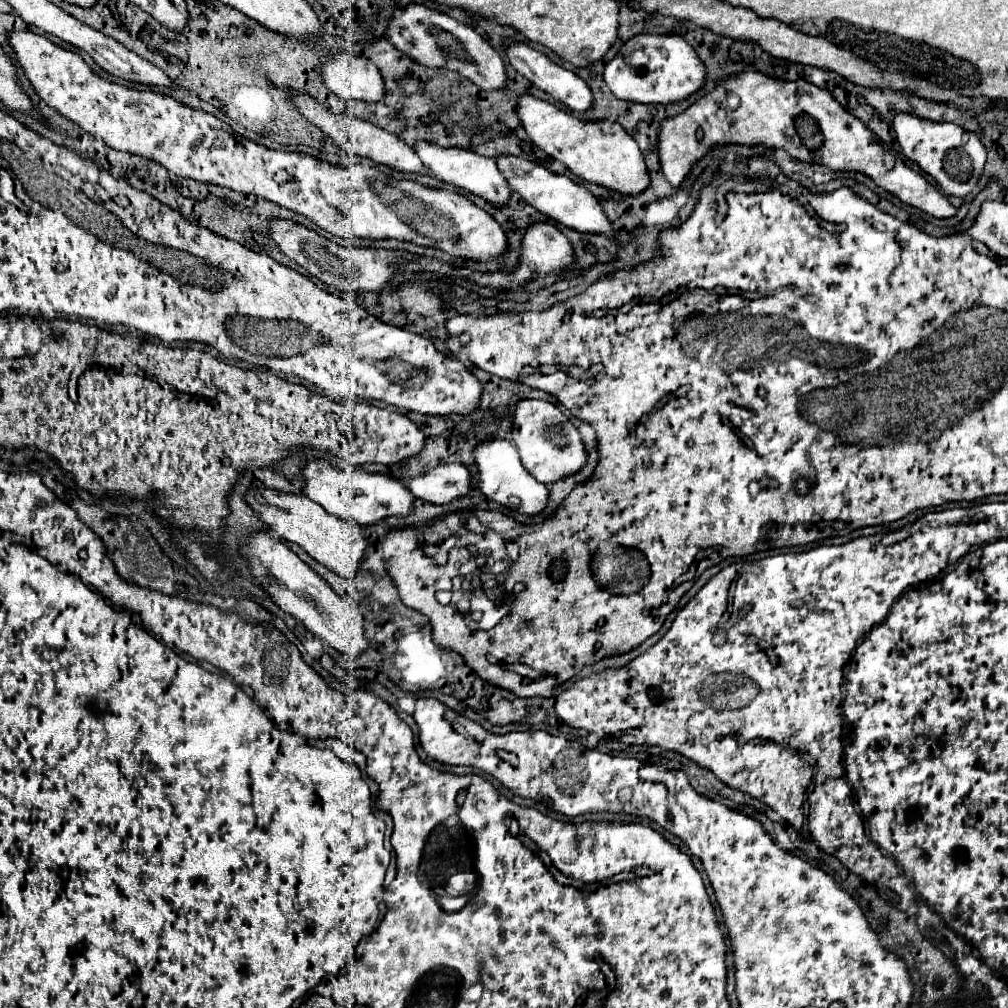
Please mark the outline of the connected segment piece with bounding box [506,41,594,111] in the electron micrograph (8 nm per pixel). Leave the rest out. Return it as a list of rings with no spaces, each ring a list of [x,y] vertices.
[[[510,41],[506,53],[508,53],[510,65],[512,65],[518,73],[522,73],[526,79],[530,79],[530,81],[532,81],[536,87],[540,87],[542,91],[550,93],[556,101],[568,105],[572,111],[588,111],[588,109],[594,107],[594,95],[592,95],[590,85],[588,85],[584,79],[580,79],[576,73],[572,73],[572,71],[568,71],[568,69],[552,63],[546,55],[542,55],[540,51],[528,47],[526,43]]]

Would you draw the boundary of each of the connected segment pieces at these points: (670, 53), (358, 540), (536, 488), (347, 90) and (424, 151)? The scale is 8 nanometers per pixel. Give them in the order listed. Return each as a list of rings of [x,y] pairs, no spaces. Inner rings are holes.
[[[638,35],[620,47],[620,53],[606,63],[604,81],[624,101],[672,105],[682,103],[704,87],[706,67],[696,51],[680,35]]]
[[[264,487],[248,491],[246,501],[260,515],[260,519],[270,527],[274,537],[288,543],[296,543],[312,559],[316,559],[318,563],[322,563],[324,567],[328,567],[330,571],[338,573],[344,579],[354,579],[354,575],[358,575],[358,569],[366,559],[366,549],[368,549],[368,539],[364,537],[360,523],[342,521],[330,515],[322,505],[314,503],[304,495],[280,493]]]
[[[488,439],[474,449],[474,457],[476,457],[476,479],[486,497],[524,515],[538,515],[540,511],[544,511],[544,507],[548,505],[550,489],[544,483],[538,483],[526,471],[526,467],[522,467],[514,443],[506,439]]]
[[[348,51],[330,55],[330,61],[322,65],[320,73],[324,85],[344,99],[378,103],[386,93],[378,67],[370,59],[354,57]]]
[[[418,141],[414,145],[418,157],[422,159],[422,163],[442,181],[454,185],[454,187],[460,187],[472,195],[478,195],[482,199],[486,199],[492,207],[496,209],[502,209],[508,205],[510,201],[510,195],[512,195],[512,189],[508,187],[506,183],[506,177],[502,175],[502,171],[498,171],[498,165],[494,159],[486,159],[486,157],[480,157],[472,151],[464,151],[464,149],[444,149],[444,147],[438,147],[434,143],[426,143],[426,141]]]

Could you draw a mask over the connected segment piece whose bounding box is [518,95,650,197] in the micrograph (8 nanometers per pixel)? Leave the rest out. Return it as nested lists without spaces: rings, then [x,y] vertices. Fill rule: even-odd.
[[[524,95],[520,99],[518,115],[534,145],[548,153],[552,159],[566,165],[574,175],[628,197],[636,197],[650,187],[650,175],[644,163],[644,155],[638,143],[618,123],[578,121],[556,105],[540,101],[532,95]]]

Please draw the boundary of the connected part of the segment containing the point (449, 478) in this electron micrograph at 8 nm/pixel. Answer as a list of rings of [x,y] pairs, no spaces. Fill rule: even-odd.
[[[444,463],[426,475],[404,479],[404,485],[426,503],[450,505],[470,493],[470,481],[472,473],[464,463]]]

